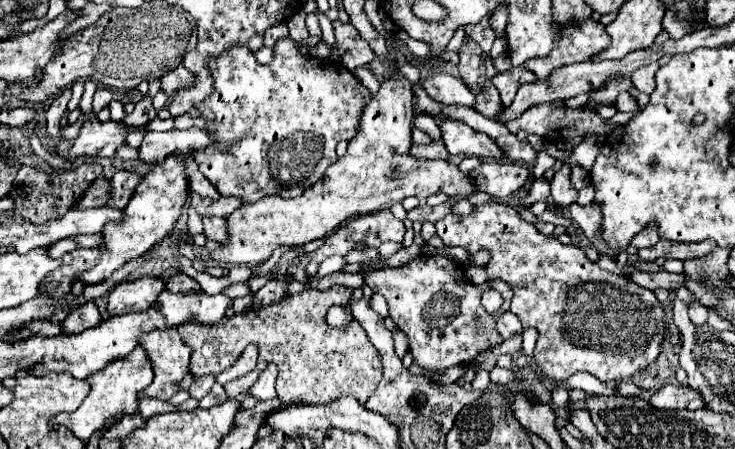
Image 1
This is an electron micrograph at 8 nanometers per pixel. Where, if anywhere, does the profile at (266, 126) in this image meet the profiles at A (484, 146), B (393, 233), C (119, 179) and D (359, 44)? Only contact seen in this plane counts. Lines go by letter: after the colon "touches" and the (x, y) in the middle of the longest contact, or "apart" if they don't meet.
A: apart
B: apart
C: apart
D: touches (345, 66)

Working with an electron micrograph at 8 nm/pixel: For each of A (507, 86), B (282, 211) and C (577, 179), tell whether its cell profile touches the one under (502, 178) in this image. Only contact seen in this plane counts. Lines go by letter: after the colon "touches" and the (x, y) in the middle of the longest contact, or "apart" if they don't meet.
A: apart
B: touches (471, 182)
C: apart

